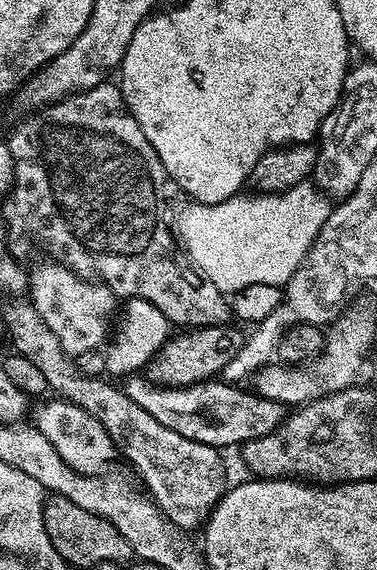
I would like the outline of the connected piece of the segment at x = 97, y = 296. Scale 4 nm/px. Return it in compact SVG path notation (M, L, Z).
M58 262L43 264L40 268L30 269L29 299L41 314L41 318L57 334L61 346L72 357L83 352L96 351L108 339L116 315L117 297L105 283L93 279L83 279L65 265Z

